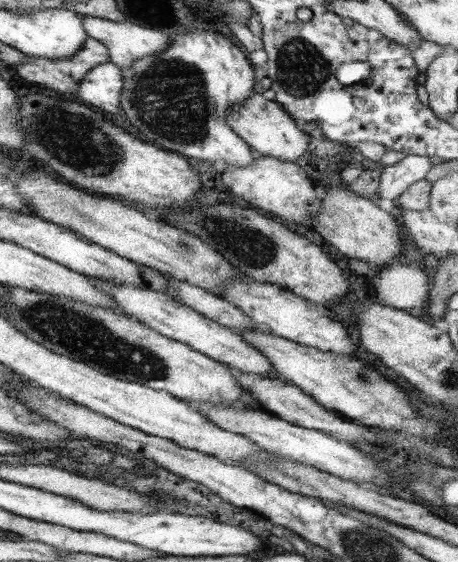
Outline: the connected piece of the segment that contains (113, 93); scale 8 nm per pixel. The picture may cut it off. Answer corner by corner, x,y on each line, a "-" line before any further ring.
110,60
91,69
76,91
82,103
100,107
102,111
124,117
120,105
123,92
123,73

